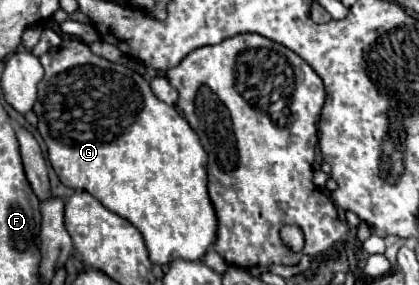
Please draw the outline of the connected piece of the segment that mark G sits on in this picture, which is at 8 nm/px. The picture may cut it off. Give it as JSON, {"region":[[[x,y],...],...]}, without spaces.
{"region":[[[74,41],[72,47],[60,47],[60,49],[50,49],[46,55],[40,57],[42,65],[44,65],[44,77],[38,83],[38,101],[36,101],[36,115],[38,115],[38,131],[42,135],[42,139],[46,141],[48,147],[48,159],[56,171],[56,175],[60,177],[60,181],[66,187],[72,187],[76,191],[88,191],[92,197],[96,197],[106,209],[110,209],[112,213],[128,219],[144,237],[148,253],[150,253],[150,261],[158,263],[158,265],[170,265],[174,259],[190,259],[190,261],[200,261],[206,251],[214,245],[216,237],[218,237],[218,217],[216,217],[216,209],[208,197],[208,179],[206,179],[206,151],[200,145],[198,135],[192,131],[192,127],[188,125],[188,121],[184,117],[180,117],[180,113],[172,107],[162,103],[150,89],[150,83],[138,75],[136,71],[128,69],[126,65],[118,65],[112,61],[106,61],[102,57],[96,57],[82,41]]]}

